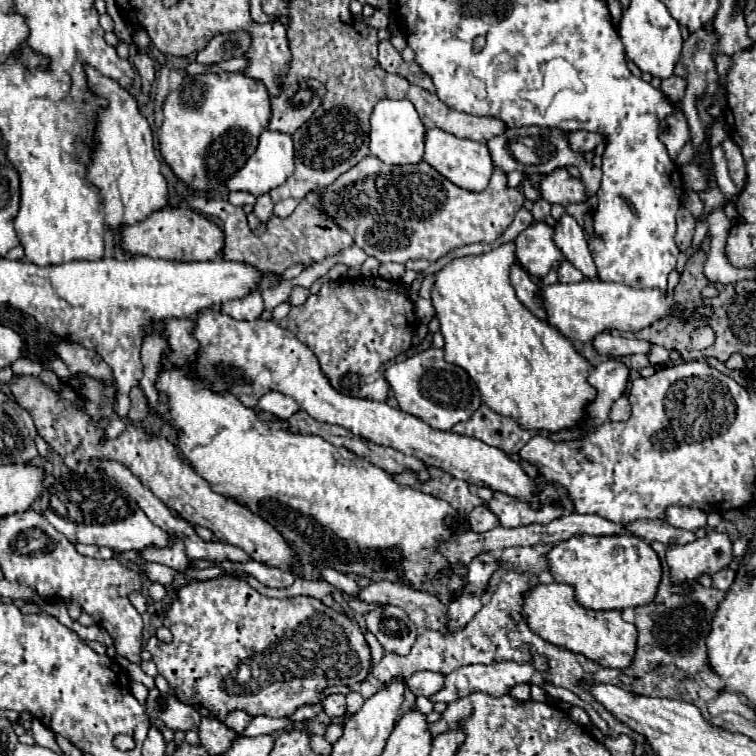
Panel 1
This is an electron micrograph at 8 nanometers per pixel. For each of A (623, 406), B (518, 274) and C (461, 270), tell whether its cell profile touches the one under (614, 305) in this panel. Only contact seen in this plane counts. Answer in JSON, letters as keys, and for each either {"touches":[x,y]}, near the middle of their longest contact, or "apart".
{"A":"apart","B":{"touches":[543,305]},"C":{"touches":[560,332]}}

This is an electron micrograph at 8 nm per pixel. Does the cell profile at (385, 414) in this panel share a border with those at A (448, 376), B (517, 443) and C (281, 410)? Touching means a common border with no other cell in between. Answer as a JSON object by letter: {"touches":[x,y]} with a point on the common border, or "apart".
{"A":{"touches":[423,421]},"B":{"touches":[480,441]},"C":{"touches":[280,393]}}

